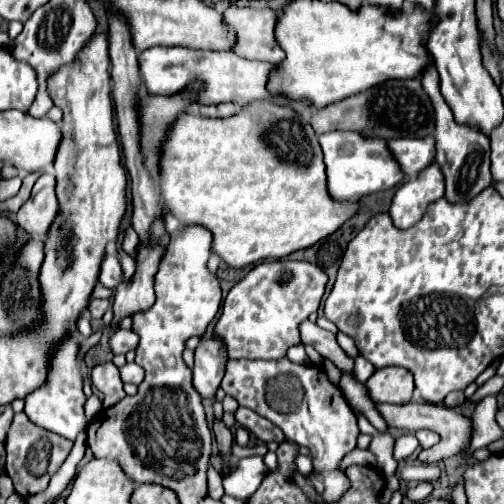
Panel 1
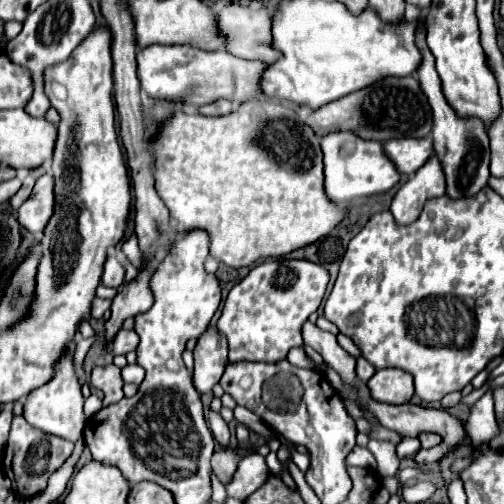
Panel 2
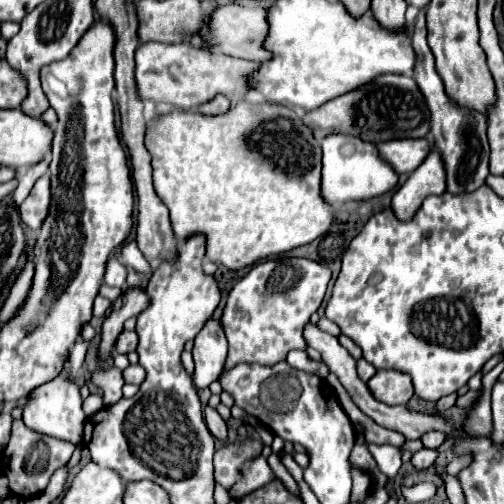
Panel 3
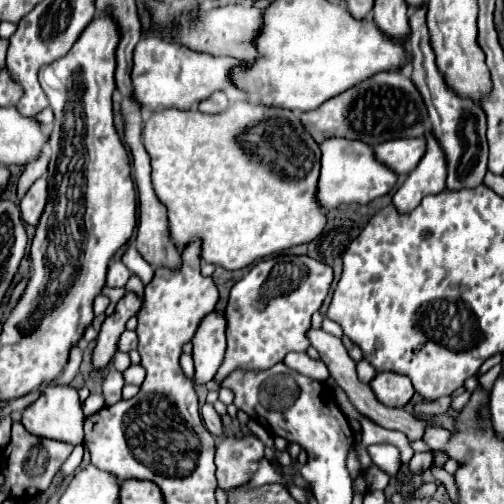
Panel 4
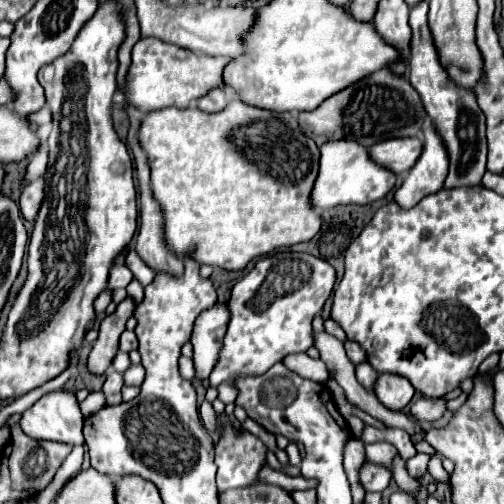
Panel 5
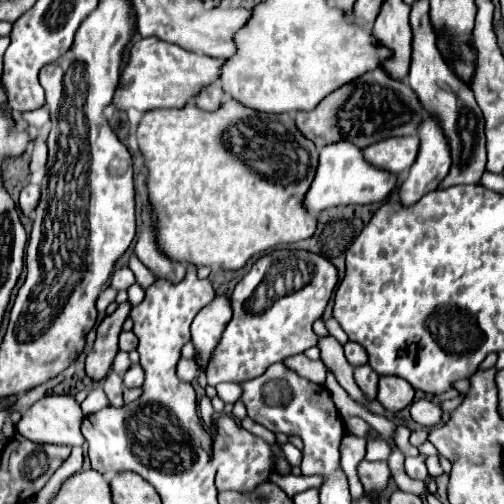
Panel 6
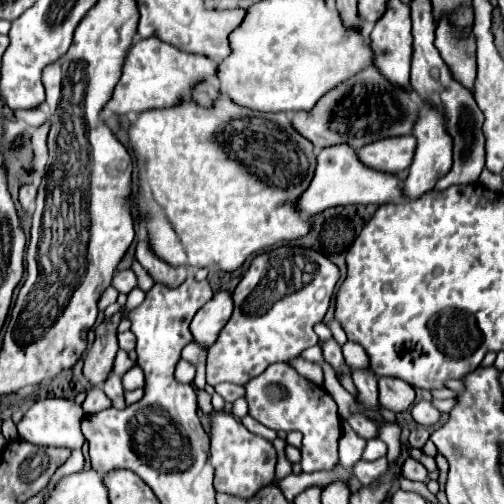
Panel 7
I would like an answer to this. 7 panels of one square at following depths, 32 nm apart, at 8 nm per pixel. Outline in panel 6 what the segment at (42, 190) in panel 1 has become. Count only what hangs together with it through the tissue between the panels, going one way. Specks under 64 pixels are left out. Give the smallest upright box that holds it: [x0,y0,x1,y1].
[20,184,40,216]

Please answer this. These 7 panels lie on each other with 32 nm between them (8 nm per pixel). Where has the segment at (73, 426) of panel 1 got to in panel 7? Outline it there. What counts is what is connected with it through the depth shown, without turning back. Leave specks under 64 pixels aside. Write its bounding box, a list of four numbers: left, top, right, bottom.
[18,398,84,448]

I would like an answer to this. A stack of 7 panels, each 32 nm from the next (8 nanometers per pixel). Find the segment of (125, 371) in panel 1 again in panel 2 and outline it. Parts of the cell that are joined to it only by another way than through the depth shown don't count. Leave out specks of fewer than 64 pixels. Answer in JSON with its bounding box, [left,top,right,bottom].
[122,364,144,384]

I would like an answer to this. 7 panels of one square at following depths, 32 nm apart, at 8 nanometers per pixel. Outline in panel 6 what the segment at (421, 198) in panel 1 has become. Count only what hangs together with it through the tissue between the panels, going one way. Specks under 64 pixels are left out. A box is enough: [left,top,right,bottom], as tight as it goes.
[398,116,452,204]

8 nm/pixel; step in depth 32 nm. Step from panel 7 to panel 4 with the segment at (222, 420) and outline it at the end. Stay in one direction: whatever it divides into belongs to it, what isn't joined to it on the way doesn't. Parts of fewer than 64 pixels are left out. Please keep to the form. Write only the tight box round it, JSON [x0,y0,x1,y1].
[216,434,264,490]

